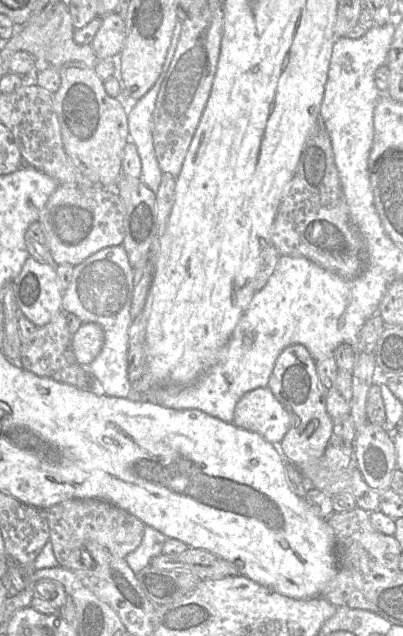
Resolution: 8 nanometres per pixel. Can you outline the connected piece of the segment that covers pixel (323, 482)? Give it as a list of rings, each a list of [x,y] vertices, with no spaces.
[[[295,344],[281,352],[270,376],[268,388],[290,416],[290,429],[281,441],[281,447],[309,481],[309,489],[315,488],[330,496],[349,490],[351,469],[332,471],[323,467],[320,461],[333,434],[333,420],[327,413],[327,395],[320,382],[316,362],[305,346]]]

